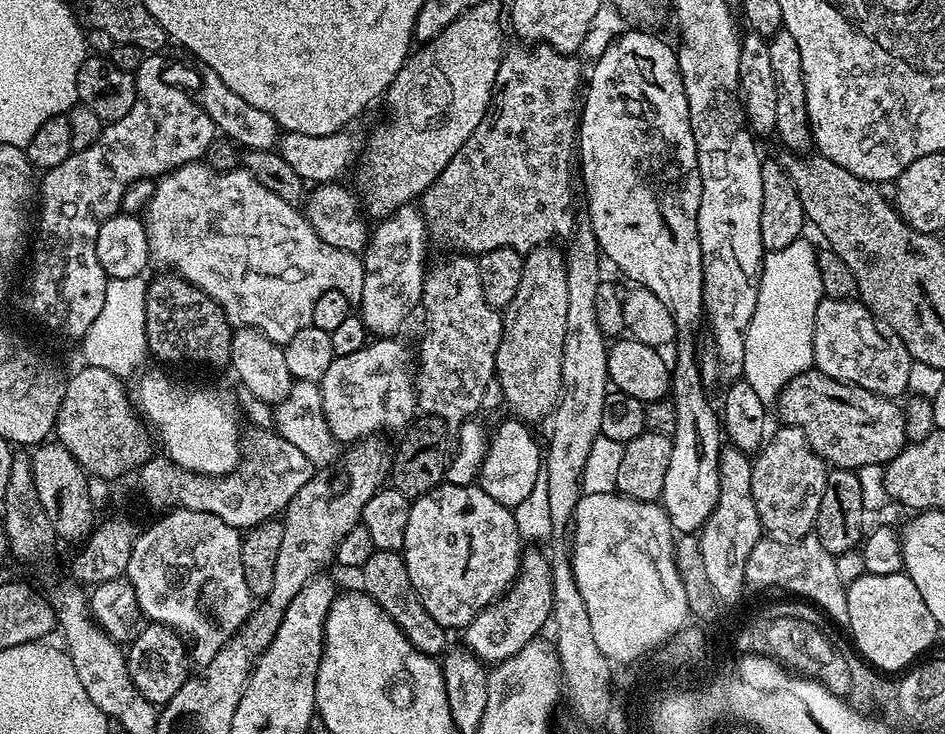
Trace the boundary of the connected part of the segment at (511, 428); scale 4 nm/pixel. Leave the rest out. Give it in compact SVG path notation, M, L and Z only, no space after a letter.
M507 418L489 437L487 453L480 466L477 483L499 505L513 509L528 497L536 476L542 471L542 448L523 421Z

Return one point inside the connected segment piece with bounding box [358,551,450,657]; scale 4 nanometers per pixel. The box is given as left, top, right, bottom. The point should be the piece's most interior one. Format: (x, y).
(384, 577)

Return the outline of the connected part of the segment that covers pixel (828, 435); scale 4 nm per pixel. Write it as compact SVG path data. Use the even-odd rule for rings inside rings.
M809 370L798 374L780 392L778 405L780 416L785 425L801 428L806 434L808 445L824 459L825 465L835 468L857 470L864 466L880 464L887 466L905 444L909 443L904 421L905 409L895 399L879 396L870 390L862 390L853 384L843 384L840 380L830 378L826 374Z

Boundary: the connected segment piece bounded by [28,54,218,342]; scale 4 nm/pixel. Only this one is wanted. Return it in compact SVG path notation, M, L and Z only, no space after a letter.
M160 54L145 55L144 60L138 66L138 70L134 74L136 77L136 97L134 98L134 106L130 106L130 114L105 123L104 129L98 134L98 142L94 142L94 146L86 146L86 150L81 152L72 151L66 158L66 162L47 169L43 173L44 180L42 176L38 184L38 227L35 229L34 243L30 248L30 256L32 252L32 273L28 276L28 312L38 323L45 324L50 331L57 332L60 336L69 336L73 342L83 338L86 330L90 330L90 326L94 326L94 318L98 318L98 314L102 310L102 302L106 296L106 286L109 278L102 270L102 262L98 262L96 257L96 239L98 238L98 230L102 230L102 222L106 222L111 216L115 216L121 211L120 203L123 202L123 196L131 185L134 185L139 180L159 178L165 172L172 172L175 168L180 168L184 164L195 164L203 161L210 142L216 139L218 135L214 122L210 122L210 114L206 114L206 110L202 110L199 102L193 99L187 91L162 82L162 70L166 65L166 60L162 57L164 56Z

